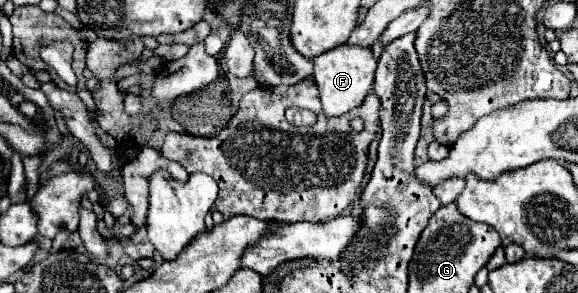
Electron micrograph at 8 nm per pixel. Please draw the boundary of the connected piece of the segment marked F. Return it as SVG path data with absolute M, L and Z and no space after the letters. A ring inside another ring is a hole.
M342 44L338 48L332 48L316 56L312 64L314 64L314 82L320 90L322 106L324 106L324 112L328 112L328 116L340 116L344 112L350 112L352 108L358 108L366 100L366 96L372 92L376 60L370 48Z

